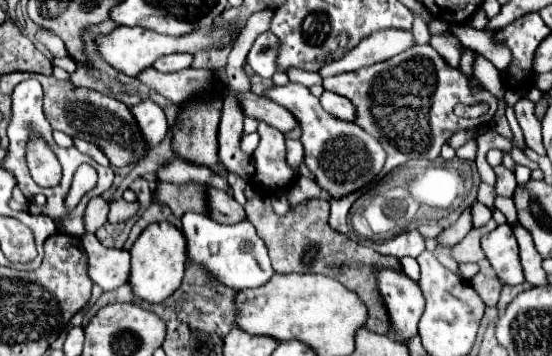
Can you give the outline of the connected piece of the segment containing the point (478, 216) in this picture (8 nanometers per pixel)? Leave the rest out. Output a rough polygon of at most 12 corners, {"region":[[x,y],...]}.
{"region":[[482,203],[472,209],[473,228],[492,219],[491,211]]}

